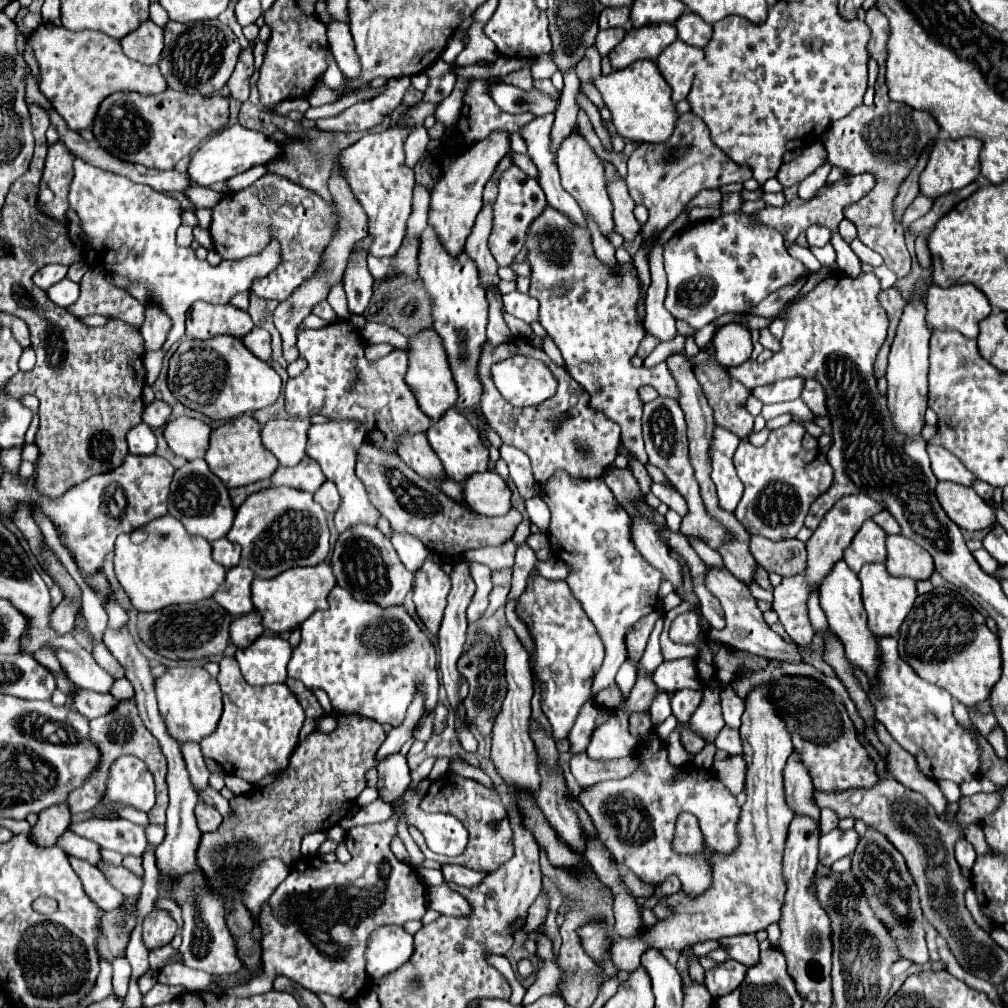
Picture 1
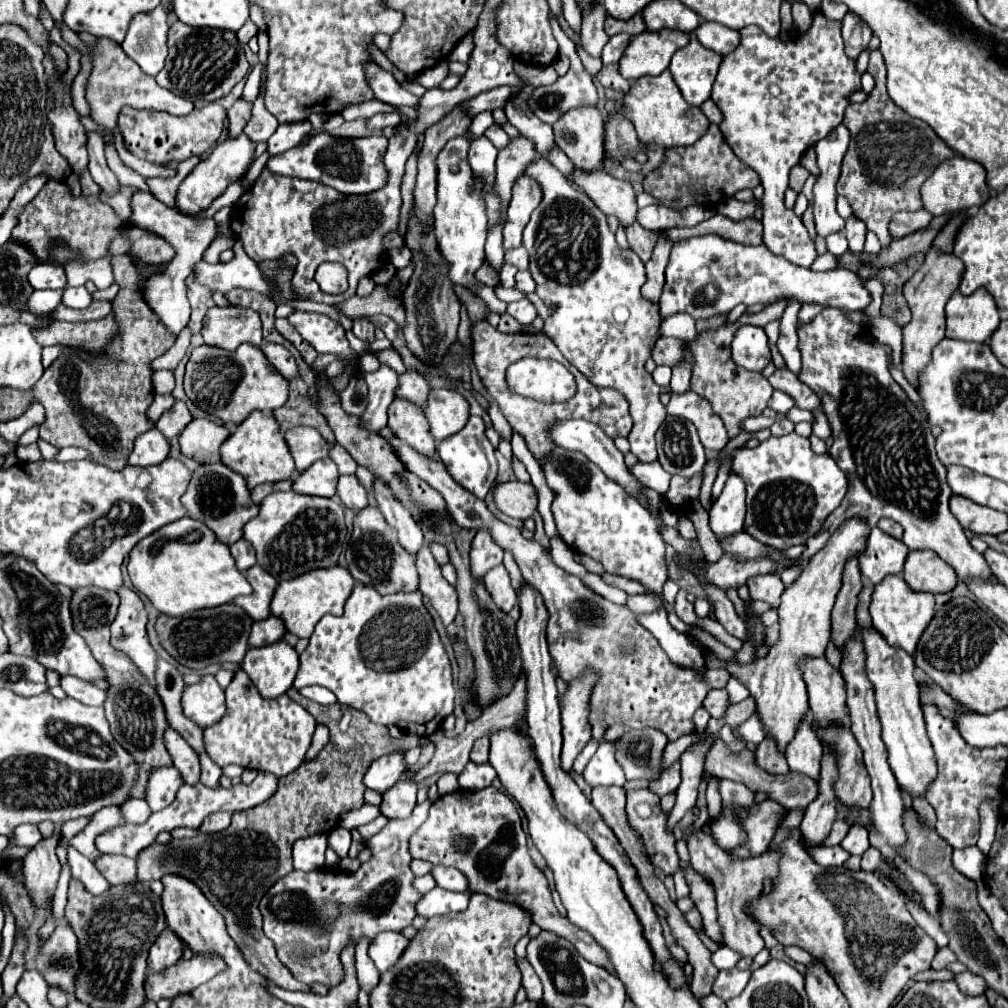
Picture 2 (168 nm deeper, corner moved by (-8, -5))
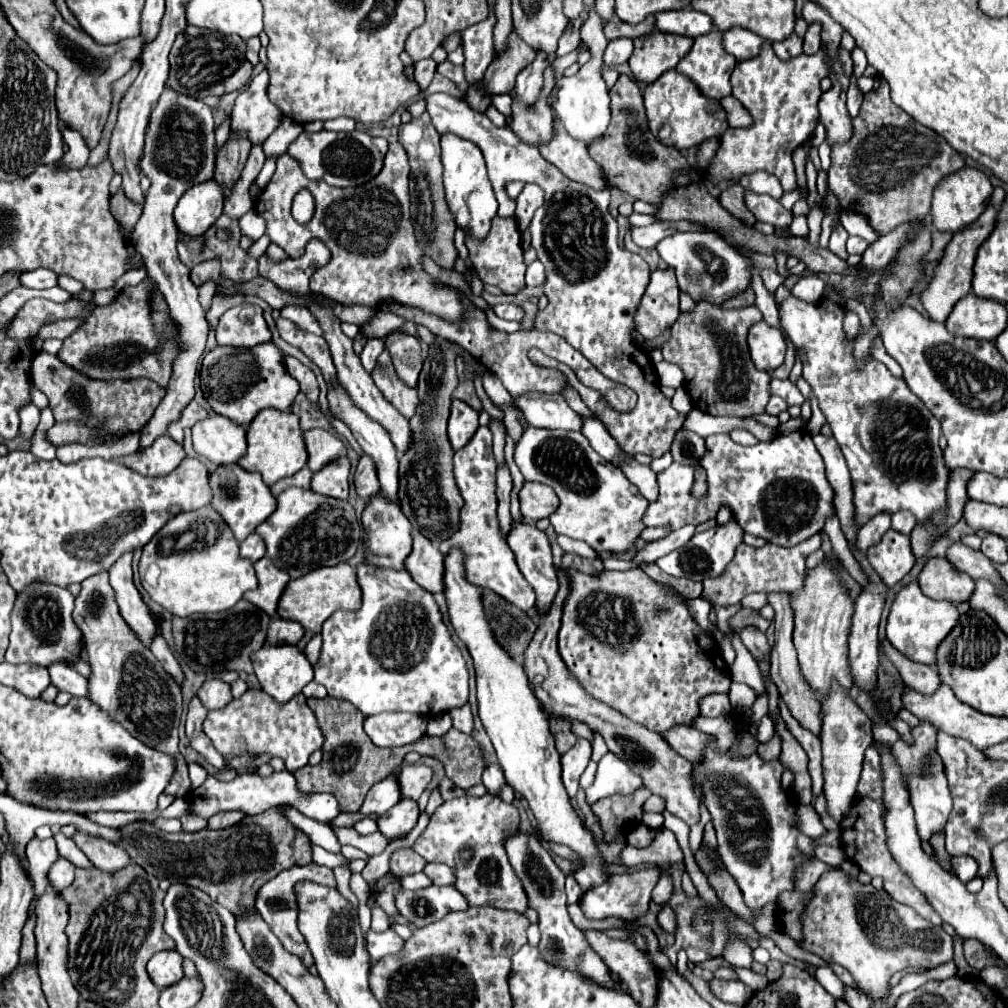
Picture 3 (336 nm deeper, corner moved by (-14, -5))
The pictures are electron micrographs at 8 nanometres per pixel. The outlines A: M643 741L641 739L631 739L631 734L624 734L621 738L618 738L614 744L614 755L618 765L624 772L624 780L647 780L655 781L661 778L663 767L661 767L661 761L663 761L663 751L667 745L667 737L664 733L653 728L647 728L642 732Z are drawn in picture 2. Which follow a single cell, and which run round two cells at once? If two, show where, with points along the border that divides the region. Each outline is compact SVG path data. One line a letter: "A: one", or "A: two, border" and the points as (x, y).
A: one

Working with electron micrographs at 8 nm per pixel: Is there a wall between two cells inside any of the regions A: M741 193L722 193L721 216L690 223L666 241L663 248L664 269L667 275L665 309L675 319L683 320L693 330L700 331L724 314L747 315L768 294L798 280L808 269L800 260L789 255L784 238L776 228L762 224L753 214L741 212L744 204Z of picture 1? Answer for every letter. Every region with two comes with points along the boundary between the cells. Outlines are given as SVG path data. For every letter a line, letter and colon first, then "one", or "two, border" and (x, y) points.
A: one

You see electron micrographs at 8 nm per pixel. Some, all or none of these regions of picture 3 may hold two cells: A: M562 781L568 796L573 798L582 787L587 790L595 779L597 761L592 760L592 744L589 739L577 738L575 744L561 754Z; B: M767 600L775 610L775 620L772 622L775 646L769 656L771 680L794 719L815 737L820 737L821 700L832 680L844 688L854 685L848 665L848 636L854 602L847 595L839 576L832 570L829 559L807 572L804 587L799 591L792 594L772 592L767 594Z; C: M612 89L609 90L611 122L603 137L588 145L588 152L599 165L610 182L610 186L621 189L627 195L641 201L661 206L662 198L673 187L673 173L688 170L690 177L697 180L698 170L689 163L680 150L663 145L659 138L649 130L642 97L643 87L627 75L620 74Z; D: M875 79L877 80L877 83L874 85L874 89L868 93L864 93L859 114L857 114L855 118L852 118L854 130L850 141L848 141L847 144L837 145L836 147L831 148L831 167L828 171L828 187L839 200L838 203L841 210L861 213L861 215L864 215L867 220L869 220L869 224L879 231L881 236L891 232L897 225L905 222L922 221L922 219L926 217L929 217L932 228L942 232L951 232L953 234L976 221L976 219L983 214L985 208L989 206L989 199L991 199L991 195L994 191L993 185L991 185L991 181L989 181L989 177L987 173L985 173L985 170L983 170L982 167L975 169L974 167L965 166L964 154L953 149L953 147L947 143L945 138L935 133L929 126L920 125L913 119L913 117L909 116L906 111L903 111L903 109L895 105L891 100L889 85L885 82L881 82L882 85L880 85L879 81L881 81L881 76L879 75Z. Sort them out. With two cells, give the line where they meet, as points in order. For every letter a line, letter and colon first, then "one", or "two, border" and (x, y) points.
A: two, border (591, 760), (580, 774), (580, 786)
B: two, border (792, 594), (792, 643), (799, 671), (820, 701)
C: one
D: two, border (964, 166), (946, 175), (934, 187), (929, 216)

